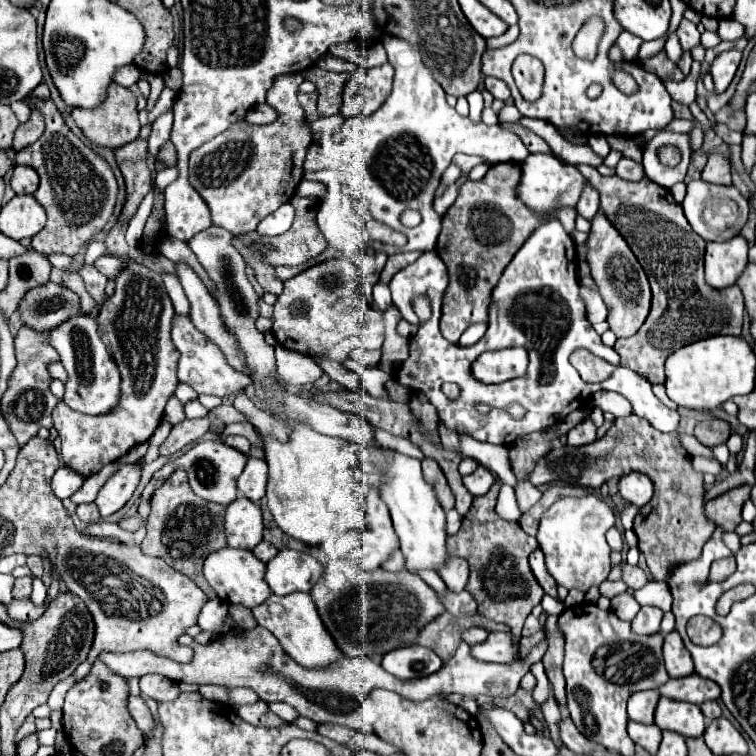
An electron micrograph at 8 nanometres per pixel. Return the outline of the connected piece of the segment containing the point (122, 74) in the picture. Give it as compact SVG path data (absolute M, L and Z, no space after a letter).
M131 63L131 65L123 67L123 69L117 69L117 75L113 75L113 81L119 83L119 85L123 85L123 87L131 87L133 83L139 81L139 73L141 71Z

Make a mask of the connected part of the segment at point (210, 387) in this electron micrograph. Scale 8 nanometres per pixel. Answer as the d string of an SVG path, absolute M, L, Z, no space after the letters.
M175 315L171 335L173 335L173 343L175 343L177 351L181 353L179 371L177 371L179 381L193 387L199 395L225 397L225 395L243 391L251 383L251 379L247 379L247 375L239 375L237 371L231 371L231 367L227 367L227 361L223 359L223 355L219 355L219 349L213 343L207 343L207 339L203 339L203 335L199 335L199 331L195 331L195 327L191 327L189 317Z

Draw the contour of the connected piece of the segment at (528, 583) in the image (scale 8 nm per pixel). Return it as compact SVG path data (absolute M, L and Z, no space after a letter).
M497 481L485 495L475 497L469 513L463 517L463 525L455 537L447 539L447 547L453 555L465 557L471 565L469 581L465 589L479 605L479 613L495 623L505 623L513 633L521 633L521 627L535 605L543 599L543 589L529 567L529 555L539 547L535 537L523 533L517 523L505 521L497 515L495 504L501 488Z

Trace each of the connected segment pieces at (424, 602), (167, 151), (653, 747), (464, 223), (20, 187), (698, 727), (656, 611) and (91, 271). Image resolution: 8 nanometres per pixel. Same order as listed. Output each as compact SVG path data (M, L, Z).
M329 561L325 565L321 579L311 589L311 597L317 605L317 611L321 615L325 629L331 633L333 641L337 643L339 651L345 657L377 659L391 649L397 649L401 645L411 645L417 639L419 631L445 611L445 607L439 603L437 593L421 577L417 577L417 573L411 573L411 571L389 573L385 569L367 573L367 571L361 571L351 561Z
M167 141L167 143L159 149L159 153L157 153L155 161L165 163L167 167L173 167L173 165L175 165L175 161L177 161L177 151L175 151L175 147L173 147L173 143L171 143L171 141Z
M629 721L627 731L631 735L631 739L641 745L645 751L649 751L651 755L657 753L657 747L661 743L661 729L653 723L653 725L645 725L645 723L637 723L637 721Z
M495 163L483 179L463 183L457 201L443 215L443 231L437 241L437 253L447 265L449 287L445 289L443 323L439 323L439 327L443 337L451 343L457 343L469 325L487 323L493 287L513 255L535 231L535 225L543 223L541 215L535 215L517 199L515 187L519 179L521 171L517 163Z
M17 165L13 169L13 175L11 175L11 187L15 193L27 193L27 195L33 195L37 191L37 185L39 185L39 177L37 173L31 169L31 167L25 167L25 165Z
M667 697L659 699L655 723L661 729L675 731L683 737L701 737L705 731L705 715L693 703L681 703Z
M641 607L641 611L633 619L633 631L639 635L657 633L661 619L663 619L663 611L659 607Z
M83 263L83 265L79 267L79 275L81 275L81 279L83 279L89 295L99 303L99 301L105 297L107 277L105 277L103 273L99 273L99 271L95 269L95 265L87 265L87 263Z

